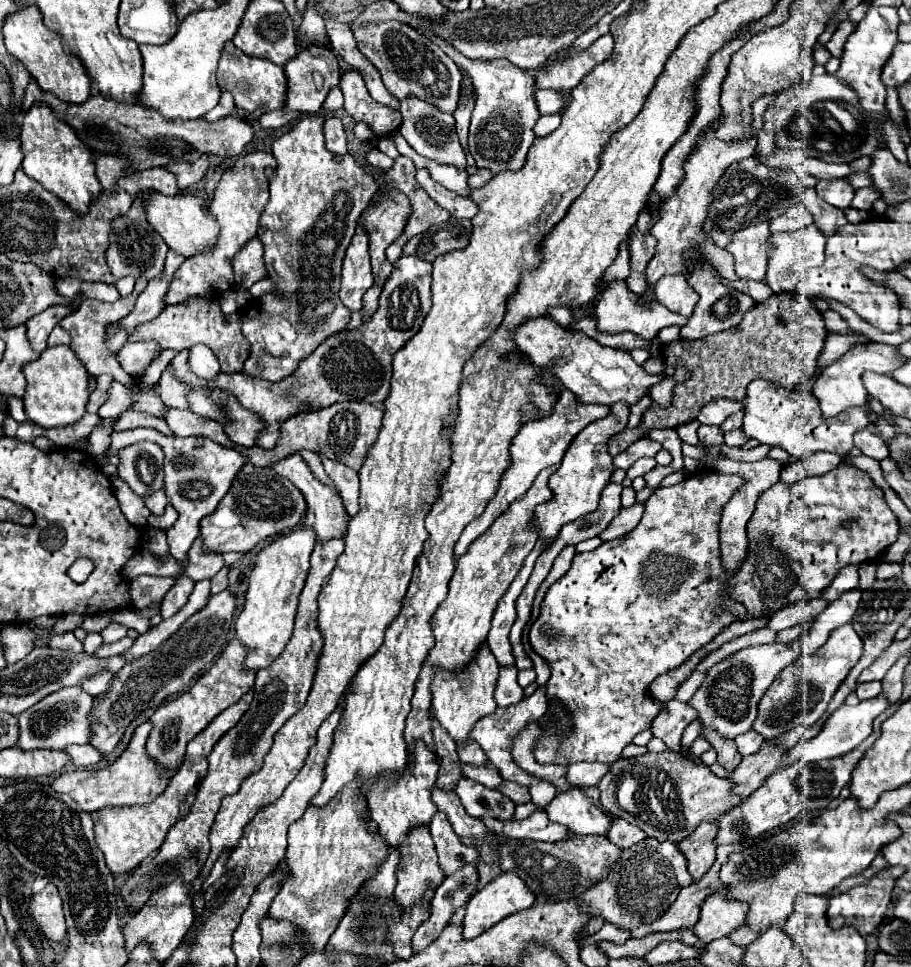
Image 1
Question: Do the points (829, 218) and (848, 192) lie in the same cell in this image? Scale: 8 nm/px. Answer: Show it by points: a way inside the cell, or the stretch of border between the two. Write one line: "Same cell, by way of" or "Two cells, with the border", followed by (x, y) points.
Two cells, with the border (814, 188), (816, 190), (816, 193), (818, 194), (818, 197), (824, 199), (826, 203), (829, 203), (830, 205), (837, 207), (837, 210), (843, 210)

